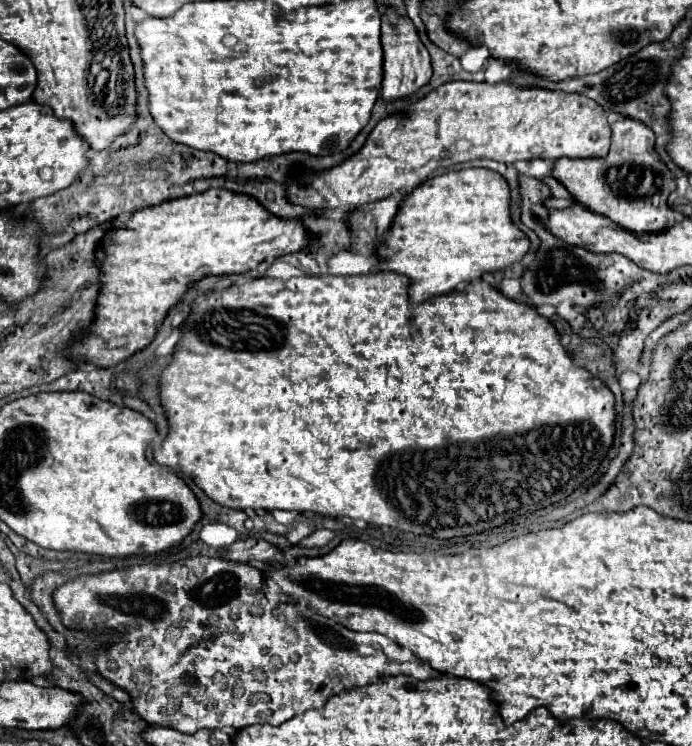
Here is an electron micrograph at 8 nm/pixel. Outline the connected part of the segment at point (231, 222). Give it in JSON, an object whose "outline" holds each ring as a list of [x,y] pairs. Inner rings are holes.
{"outline":[[[210,188],[202,194],[192,194],[192,196],[184,196],[184,198],[178,198],[178,200],[168,200],[168,202],[162,202],[158,206],[150,206],[150,208],[144,208],[144,210],[138,210],[130,216],[130,220],[126,222],[118,222],[116,228],[112,228],[110,232],[106,232],[106,236],[102,238],[102,244],[96,252],[96,258],[98,258],[98,264],[102,268],[102,278],[100,278],[100,284],[102,284],[102,290],[100,290],[100,296],[98,296],[98,308],[96,308],[96,322],[92,324],[90,330],[84,332],[82,336],[82,342],[74,342],[72,350],[70,350],[70,356],[74,360],[90,360],[94,362],[96,366],[100,368],[108,368],[108,366],[116,366],[120,362],[124,362],[126,358],[130,358],[134,352],[140,352],[144,350],[146,346],[150,346],[156,338],[156,332],[158,328],[162,326],[166,314],[170,308],[174,308],[182,296],[186,294],[186,290],[190,286],[194,286],[196,282],[200,282],[202,278],[206,276],[222,276],[222,274],[242,274],[242,272],[248,272],[252,268],[256,268],[260,262],[270,262],[272,258],[278,258],[278,256],[284,256],[284,254],[292,254],[292,252],[300,252],[302,248],[310,248],[312,234],[306,232],[306,226],[302,224],[300,218],[280,218],[280,216],[274,216],[272,212],[268,212],[258,200],[254,200],[252,196],[246,196],[246,194],[236,194],[236,192],[230,192],[230,190],[222,190],[222,188]]]}

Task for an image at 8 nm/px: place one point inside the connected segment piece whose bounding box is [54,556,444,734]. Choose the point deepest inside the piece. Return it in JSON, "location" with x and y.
{"location":[199,645]}

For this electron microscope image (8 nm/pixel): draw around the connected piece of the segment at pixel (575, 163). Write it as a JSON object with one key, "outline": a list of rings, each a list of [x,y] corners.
{"outline":[[[624,118],[612,122],[612,146],[606,158],[562,158],[556,162],[554,178],[558,178],[580,204],[608,216],[634,234],[668,230],[676,224],[676,212],[666,202],[676,188],[676,180],[654,150],[654,142],[654,132],[640,120]]]}

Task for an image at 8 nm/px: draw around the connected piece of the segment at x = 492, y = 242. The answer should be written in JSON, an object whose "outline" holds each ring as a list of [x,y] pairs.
{"outline":[[[466,168],[428,178],[400,204],[386,240],[378,246],[380,268],[410,278],[410,300],[424,302],[480,280],[486,272],[500,272],[520,262],[528,250],[528,236],[510,218],[510,186],[504,176],[488,168]]]}

